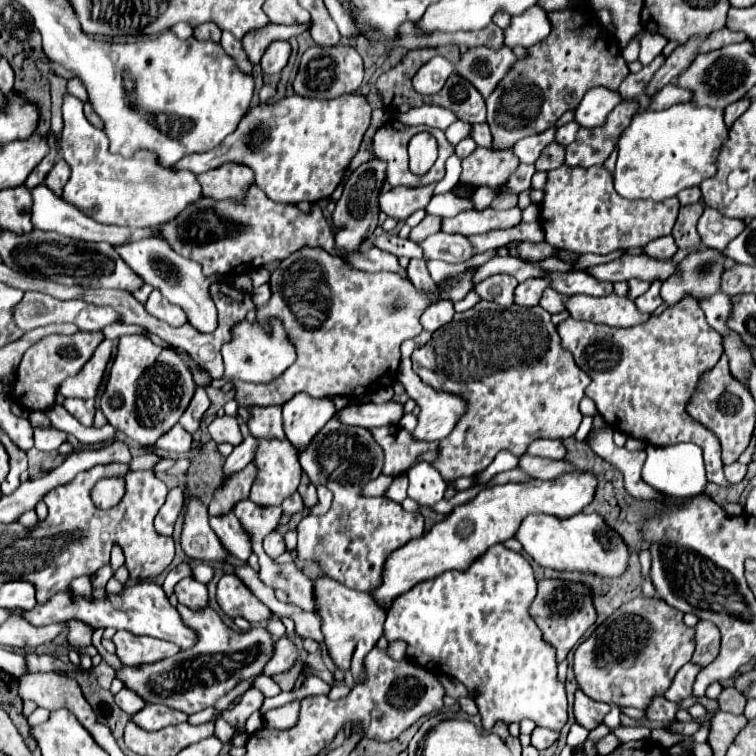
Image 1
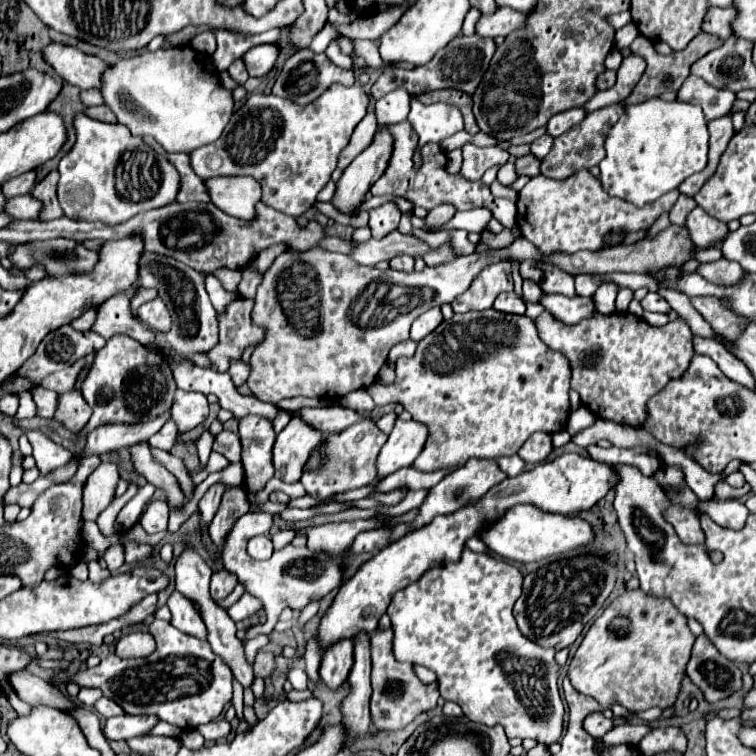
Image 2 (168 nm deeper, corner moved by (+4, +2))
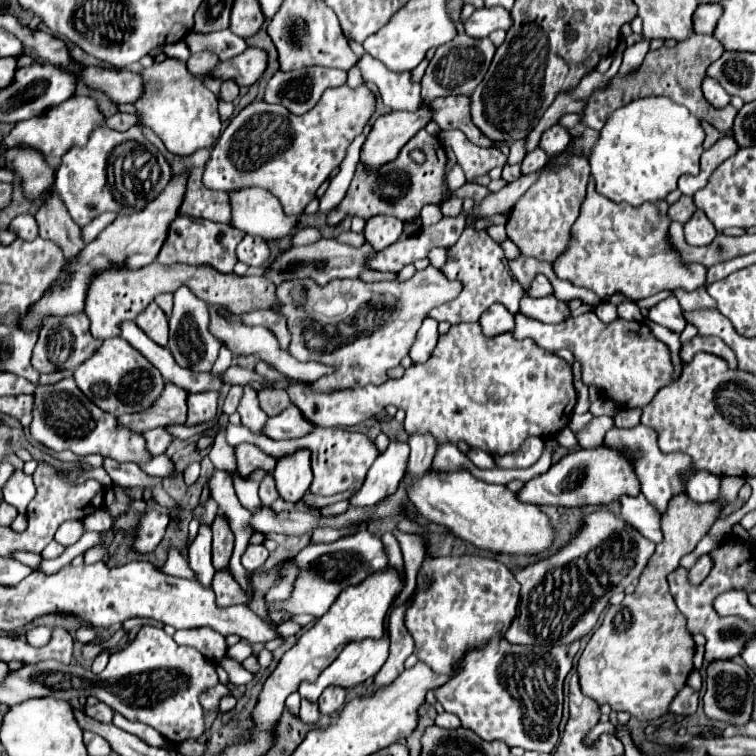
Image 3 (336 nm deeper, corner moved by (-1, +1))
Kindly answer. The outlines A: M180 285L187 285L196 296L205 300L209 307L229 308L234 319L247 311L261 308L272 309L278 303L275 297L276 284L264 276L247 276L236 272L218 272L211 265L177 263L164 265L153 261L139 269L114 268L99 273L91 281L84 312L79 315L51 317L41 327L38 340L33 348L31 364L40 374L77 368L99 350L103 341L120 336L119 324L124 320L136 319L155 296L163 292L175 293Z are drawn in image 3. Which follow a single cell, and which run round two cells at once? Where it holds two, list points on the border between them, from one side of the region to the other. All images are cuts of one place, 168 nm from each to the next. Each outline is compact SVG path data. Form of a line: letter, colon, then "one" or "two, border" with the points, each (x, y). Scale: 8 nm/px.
A: two, border (84, 312), (89, 320), (90, 333), (94, 337), (104, 340)

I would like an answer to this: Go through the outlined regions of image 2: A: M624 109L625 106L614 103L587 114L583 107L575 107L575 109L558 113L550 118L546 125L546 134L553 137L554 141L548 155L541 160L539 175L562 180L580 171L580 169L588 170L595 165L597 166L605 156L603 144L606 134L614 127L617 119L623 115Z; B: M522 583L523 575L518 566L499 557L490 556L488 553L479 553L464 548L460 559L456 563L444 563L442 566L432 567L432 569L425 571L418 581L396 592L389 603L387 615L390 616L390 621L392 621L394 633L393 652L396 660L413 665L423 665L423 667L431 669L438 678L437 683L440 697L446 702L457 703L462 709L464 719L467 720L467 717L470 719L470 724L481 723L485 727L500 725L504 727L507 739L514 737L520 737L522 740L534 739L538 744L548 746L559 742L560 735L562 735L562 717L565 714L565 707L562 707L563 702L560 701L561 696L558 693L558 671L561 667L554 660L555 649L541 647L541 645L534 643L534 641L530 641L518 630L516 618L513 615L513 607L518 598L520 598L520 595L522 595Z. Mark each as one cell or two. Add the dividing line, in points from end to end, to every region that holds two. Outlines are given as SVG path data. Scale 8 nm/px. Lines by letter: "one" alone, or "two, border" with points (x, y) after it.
A: two, border (587, 114), (580, 122), (554, 138)
B: one

